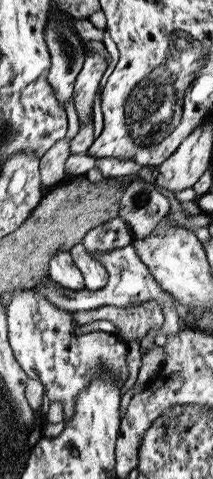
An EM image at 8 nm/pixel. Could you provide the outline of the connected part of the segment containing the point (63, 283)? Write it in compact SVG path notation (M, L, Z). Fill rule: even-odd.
M57 253L49 261L49 273L37 287L55 285L57 289L69 289L69 291L85 291L85 277L75 267L69 253Z

